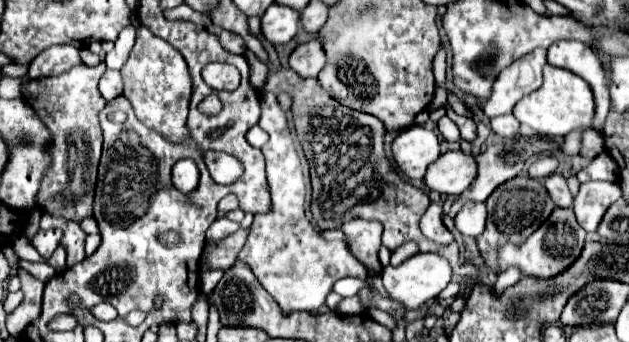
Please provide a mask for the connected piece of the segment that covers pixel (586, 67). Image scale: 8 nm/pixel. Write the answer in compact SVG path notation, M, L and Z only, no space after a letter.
M558 42L548 48L548 64L570 70L582 80L586 80L594 92L596 102L596 116L594 116L594 130L602 132L602 124L610 110L608 86L606 86L606 72L598 58L598 54L582 42Z

